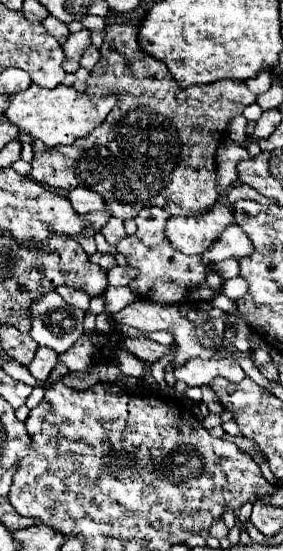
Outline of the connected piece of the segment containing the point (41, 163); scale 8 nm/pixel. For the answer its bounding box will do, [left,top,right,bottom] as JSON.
[30,25,256,219]

